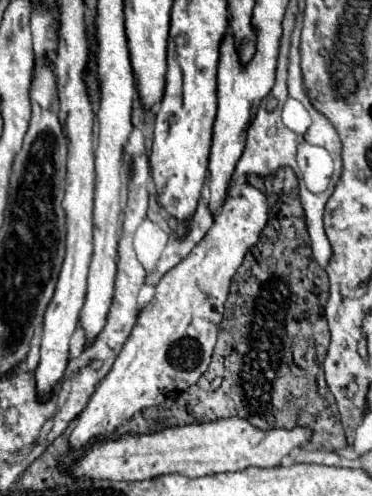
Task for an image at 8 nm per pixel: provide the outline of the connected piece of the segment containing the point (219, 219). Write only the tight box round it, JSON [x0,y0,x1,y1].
[67,183,267,447]

